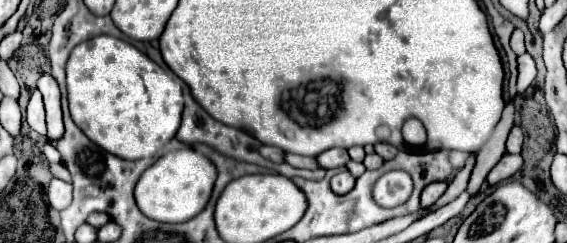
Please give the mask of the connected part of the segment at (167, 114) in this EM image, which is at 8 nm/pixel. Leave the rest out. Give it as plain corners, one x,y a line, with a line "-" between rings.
96,35
74,47
66,65
70,115
98,147
122,159
156,155
178,131
184,107
180,85
128,41

